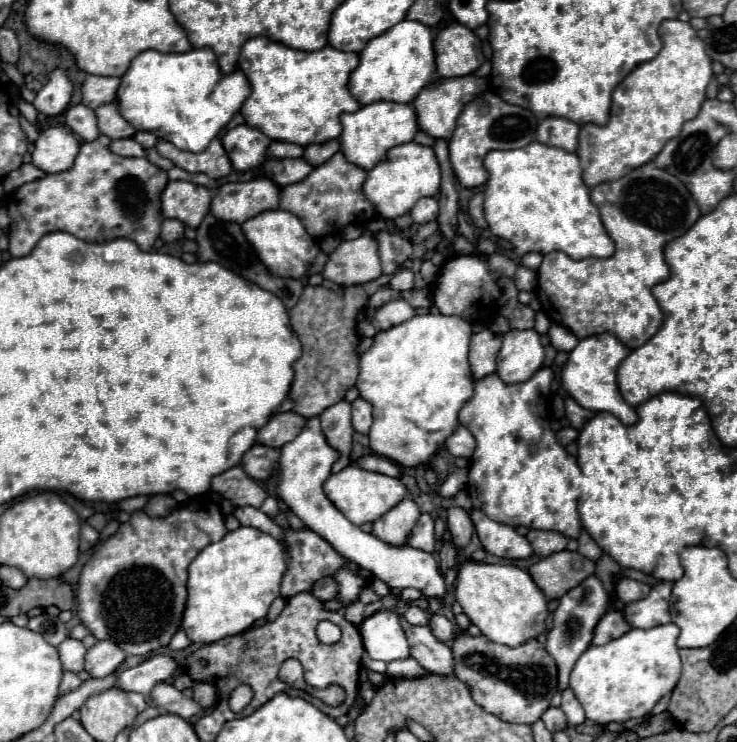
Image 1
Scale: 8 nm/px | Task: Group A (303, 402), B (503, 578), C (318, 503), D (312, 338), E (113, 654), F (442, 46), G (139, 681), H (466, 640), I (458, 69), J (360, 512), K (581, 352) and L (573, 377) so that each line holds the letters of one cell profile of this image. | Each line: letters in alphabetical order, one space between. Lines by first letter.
A D
B
C
E
F I
G
H
J
K L

